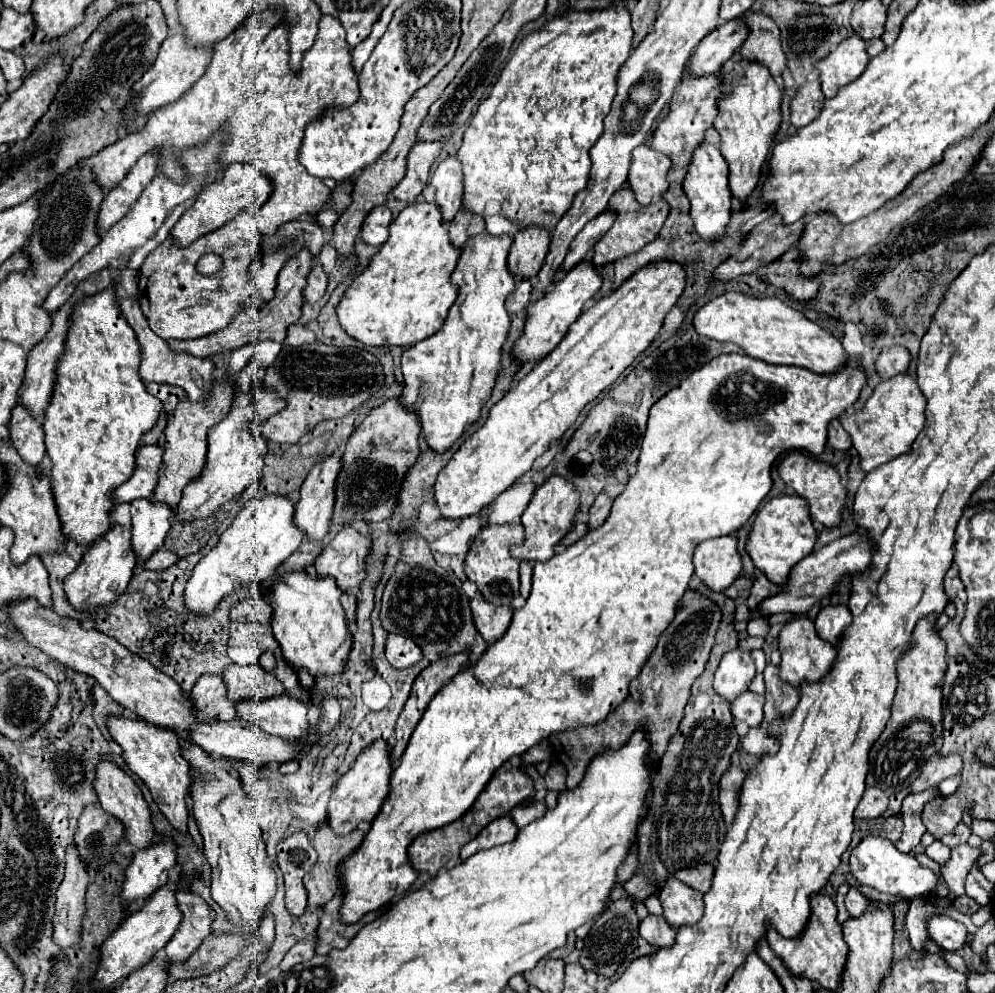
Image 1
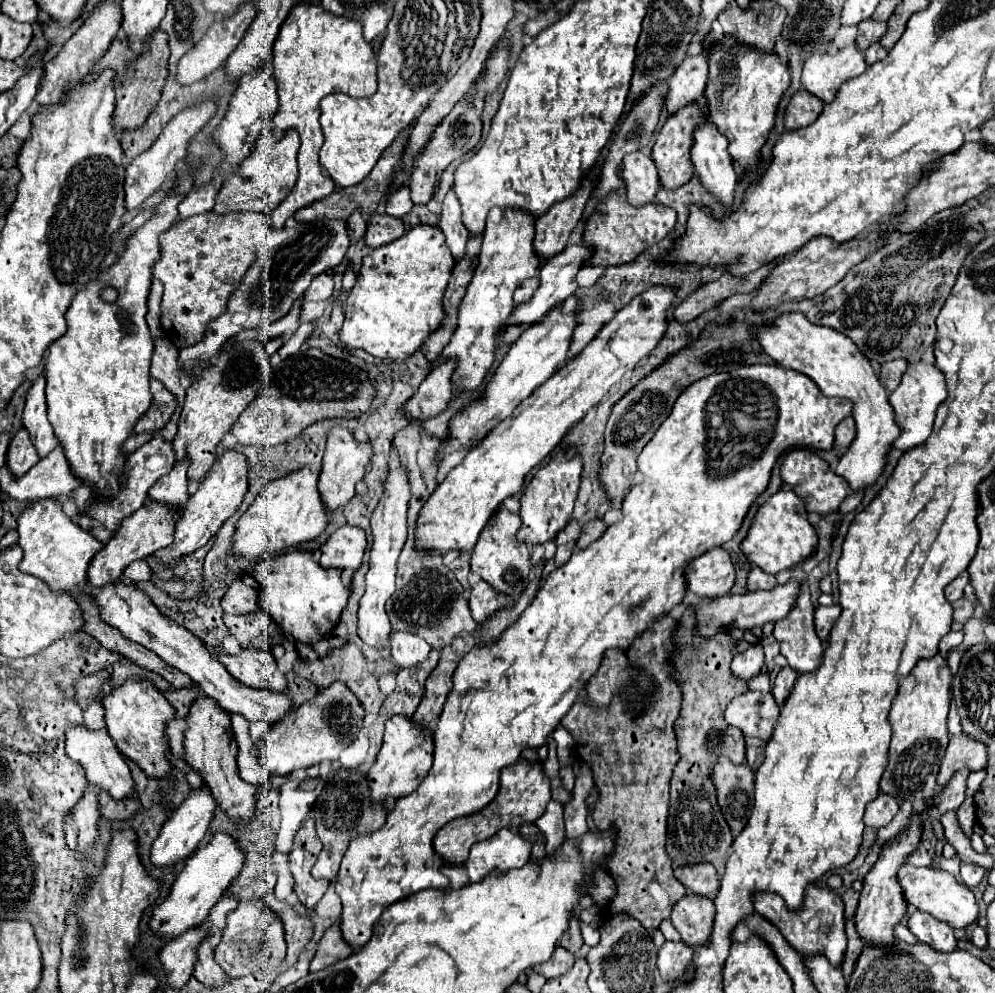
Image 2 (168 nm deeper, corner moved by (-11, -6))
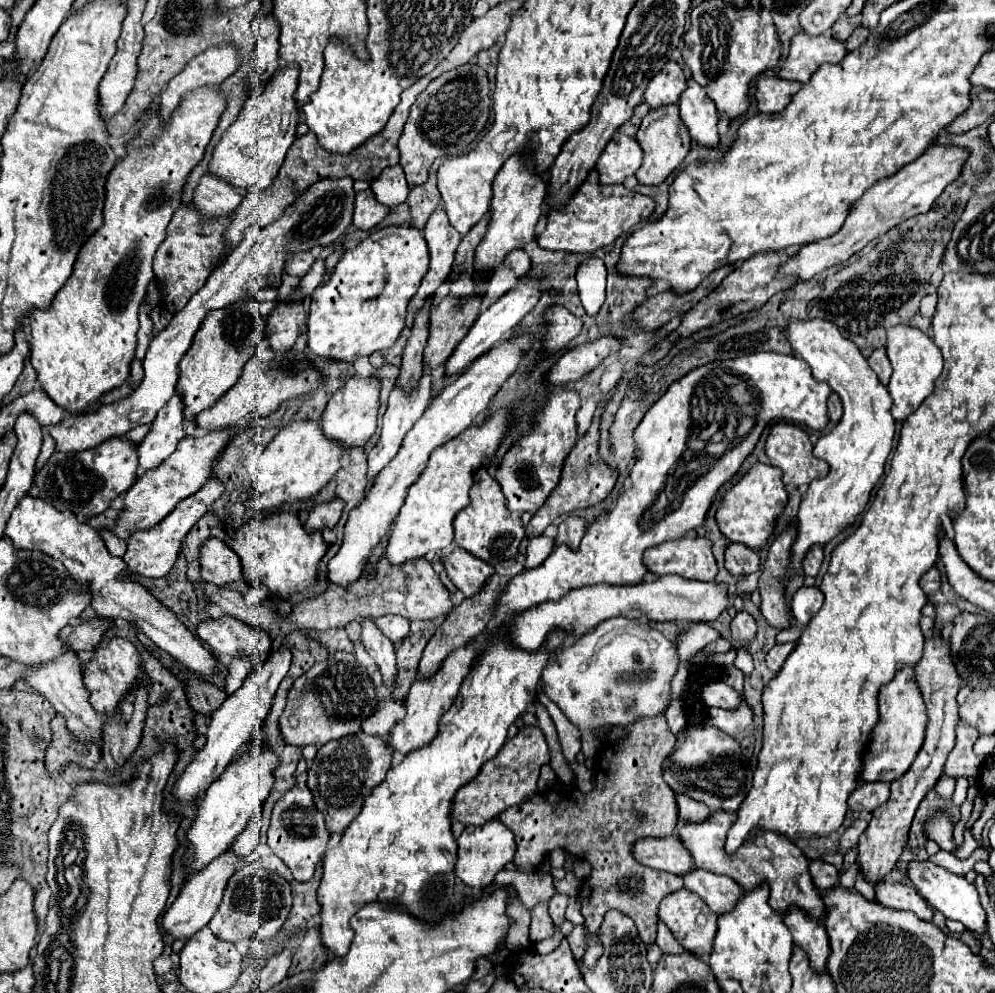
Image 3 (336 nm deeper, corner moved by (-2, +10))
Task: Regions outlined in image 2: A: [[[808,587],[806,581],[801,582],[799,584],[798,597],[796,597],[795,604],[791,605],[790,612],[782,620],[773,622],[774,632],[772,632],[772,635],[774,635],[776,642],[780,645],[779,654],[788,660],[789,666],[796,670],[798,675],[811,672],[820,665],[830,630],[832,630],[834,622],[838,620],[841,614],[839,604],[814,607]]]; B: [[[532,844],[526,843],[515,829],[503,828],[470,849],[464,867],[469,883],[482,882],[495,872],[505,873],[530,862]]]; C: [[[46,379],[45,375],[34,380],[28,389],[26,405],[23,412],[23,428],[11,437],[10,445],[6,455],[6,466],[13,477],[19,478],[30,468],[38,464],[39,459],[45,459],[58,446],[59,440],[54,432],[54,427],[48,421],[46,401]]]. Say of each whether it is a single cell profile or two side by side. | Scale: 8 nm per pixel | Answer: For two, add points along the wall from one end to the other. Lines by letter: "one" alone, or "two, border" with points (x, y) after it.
A: two, border (815, 607), (813, 609), (814, 631), (817, 637), (824, 643)
B: one
C: two, border (23, 427), (30, 443), (39, 458)

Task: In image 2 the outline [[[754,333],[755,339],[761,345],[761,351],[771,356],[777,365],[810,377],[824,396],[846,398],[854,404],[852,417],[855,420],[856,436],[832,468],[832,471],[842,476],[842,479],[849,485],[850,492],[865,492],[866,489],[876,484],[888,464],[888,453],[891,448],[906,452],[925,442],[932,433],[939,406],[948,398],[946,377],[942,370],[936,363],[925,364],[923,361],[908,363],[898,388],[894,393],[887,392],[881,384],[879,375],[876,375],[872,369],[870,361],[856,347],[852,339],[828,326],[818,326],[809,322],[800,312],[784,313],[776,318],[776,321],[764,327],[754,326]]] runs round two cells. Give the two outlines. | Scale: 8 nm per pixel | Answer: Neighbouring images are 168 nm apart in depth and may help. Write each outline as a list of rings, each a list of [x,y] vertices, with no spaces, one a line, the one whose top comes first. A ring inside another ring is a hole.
[[[800,312],[784,313],[766,326],[754,326],[755,339],[761,351],[771,356],[777,365],[796,370],[812,379],[824,396],[846,398],[854,407],[856,436],[837,460],[832,471],[849,485],[850,492],[865,492],[874,486],[888,464],[888,453],[901,431],[890,405],[889,392],[881,384],[868,358],[848,336],[828,326],[809,322]]]
[[[923,361],[908,363],[901,383],[894,393],[889,393],[890,405],[894,408],[895,419],[901,434],[893,444],[895,449],[906,452],[927,440],[933,430],[933,424],[939,406],[948,398],[946,377],[936,363],[925,364]]]

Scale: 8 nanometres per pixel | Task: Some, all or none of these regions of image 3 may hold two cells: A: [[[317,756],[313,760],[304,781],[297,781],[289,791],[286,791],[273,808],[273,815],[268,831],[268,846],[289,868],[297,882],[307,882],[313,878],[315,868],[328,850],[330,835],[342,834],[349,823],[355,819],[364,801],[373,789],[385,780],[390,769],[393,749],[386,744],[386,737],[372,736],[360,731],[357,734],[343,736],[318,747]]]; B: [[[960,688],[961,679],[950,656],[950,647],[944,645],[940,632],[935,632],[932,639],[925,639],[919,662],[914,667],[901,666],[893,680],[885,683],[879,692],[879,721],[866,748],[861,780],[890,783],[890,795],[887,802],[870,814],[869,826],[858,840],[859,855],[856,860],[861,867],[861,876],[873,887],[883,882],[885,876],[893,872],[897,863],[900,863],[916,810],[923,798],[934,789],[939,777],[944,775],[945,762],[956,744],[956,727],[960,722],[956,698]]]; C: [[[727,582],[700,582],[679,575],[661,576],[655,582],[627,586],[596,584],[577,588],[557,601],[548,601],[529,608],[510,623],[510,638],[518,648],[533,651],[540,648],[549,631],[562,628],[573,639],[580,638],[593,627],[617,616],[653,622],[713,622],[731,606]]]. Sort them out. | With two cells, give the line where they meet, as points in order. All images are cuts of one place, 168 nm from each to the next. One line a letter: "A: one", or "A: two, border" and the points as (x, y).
A: two, border (304, 780), (312, 795), (313, 803), (323, 814), (324, 825), (330, 834)
B: two, border (913, 667), (927, 717), (924, 739), (908, 769), (889, 782)
C: one

